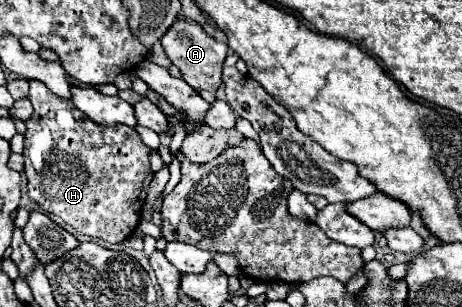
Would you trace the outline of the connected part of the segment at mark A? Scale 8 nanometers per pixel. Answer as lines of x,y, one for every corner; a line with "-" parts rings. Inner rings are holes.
178,19
172,23
172,27
162,37
162,47
164,47
164,53
168,55
168,59
172,61
172,65
176,65
180,69
182,79
192,89
196,89
204,101
208,101
208,103
216,101
216,91
222,85
220,73
224,67
228,45
210,37
198,23

